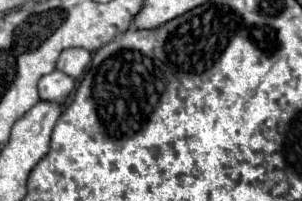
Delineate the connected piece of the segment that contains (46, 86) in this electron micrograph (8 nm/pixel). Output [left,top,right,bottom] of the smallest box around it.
[38,71,76,103]

